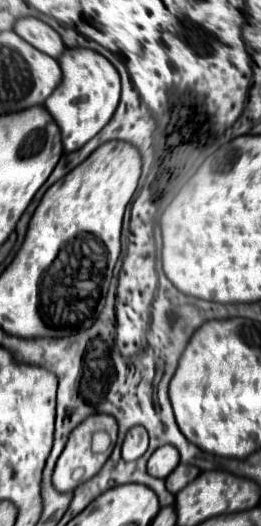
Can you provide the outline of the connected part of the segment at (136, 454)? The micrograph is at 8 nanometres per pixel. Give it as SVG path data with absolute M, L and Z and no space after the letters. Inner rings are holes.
M141 425L131 427L127 431L127 435L125 435L125 441L123 441L123 451L121 451L123 459L125 461L139 459L147 451L147 441L149 441L147 439L147 431Z

